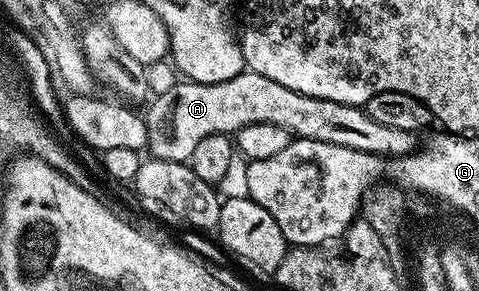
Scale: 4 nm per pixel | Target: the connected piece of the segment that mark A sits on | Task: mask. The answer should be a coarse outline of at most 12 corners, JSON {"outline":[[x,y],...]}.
{"outline":[[248,69],[186,79],[145,111],[154,160],[255,122],[388,159],[416,134]]}

